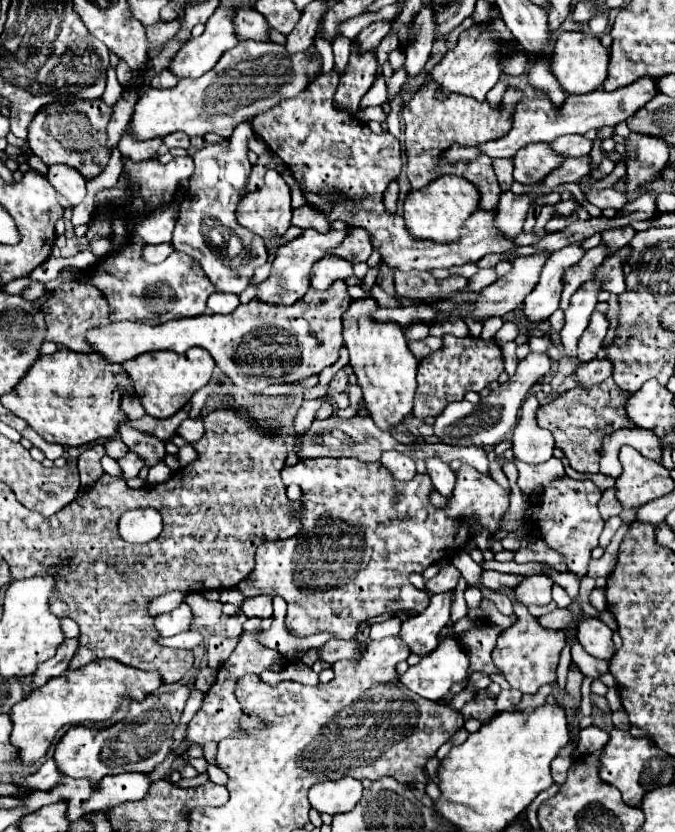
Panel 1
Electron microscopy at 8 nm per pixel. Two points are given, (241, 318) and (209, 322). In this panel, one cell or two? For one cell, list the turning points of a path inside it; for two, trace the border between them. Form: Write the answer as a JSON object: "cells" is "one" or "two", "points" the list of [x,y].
{"cells":"one","points":[[228,332]]}

